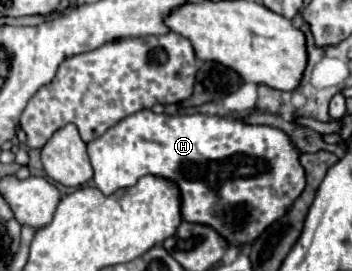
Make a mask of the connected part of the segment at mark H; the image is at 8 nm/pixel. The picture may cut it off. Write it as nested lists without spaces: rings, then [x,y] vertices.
[[[144,109],[116,123],[102,137],[90,141],[88,155],[94,167],[94,183],[104,195],[132,187],[144,175],[168,179],[180,191],[182,219],[216,229],[228,247],[246,247],[260,239],[264,229],[280,221],[280,217],[284,217],[284,213],[306,187],[306,173],[300,165],[300,151],[292,145],[290,135],[276,127],[248,125],[240,119],[226,119],[218,115],[156,115]]]

